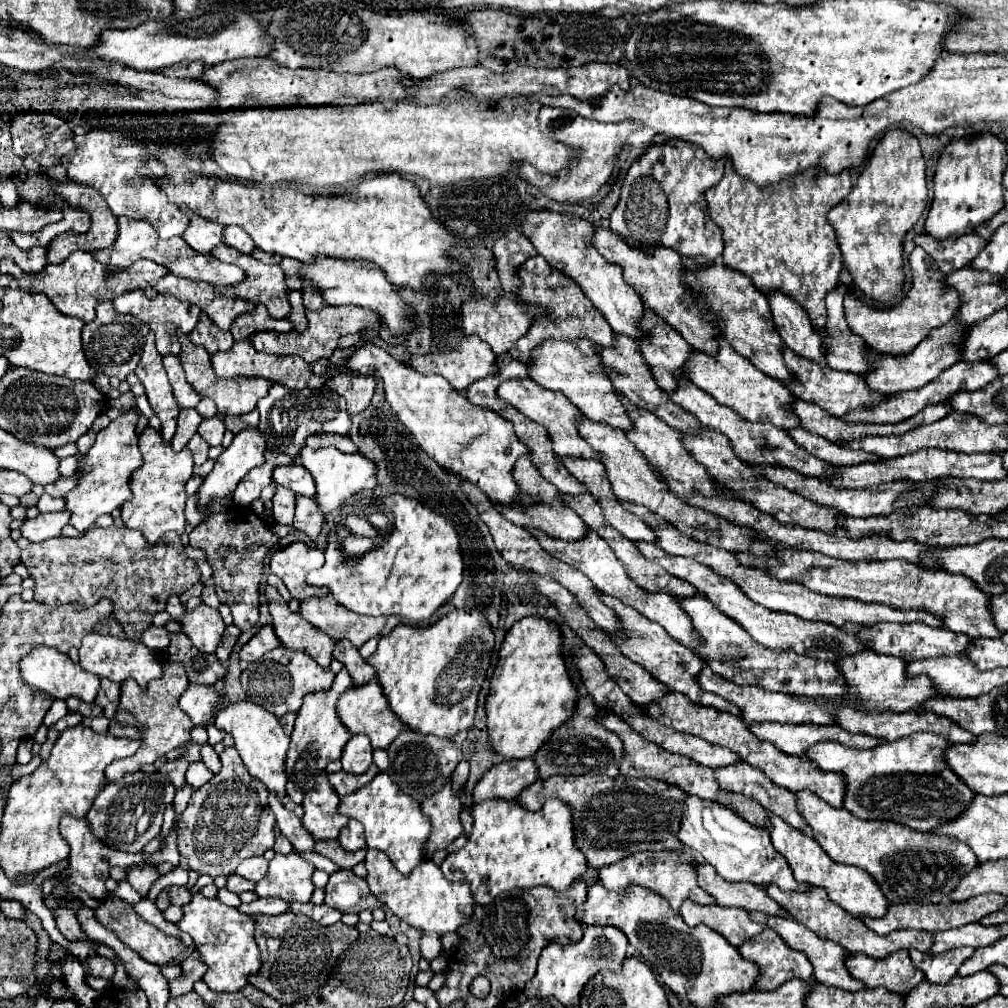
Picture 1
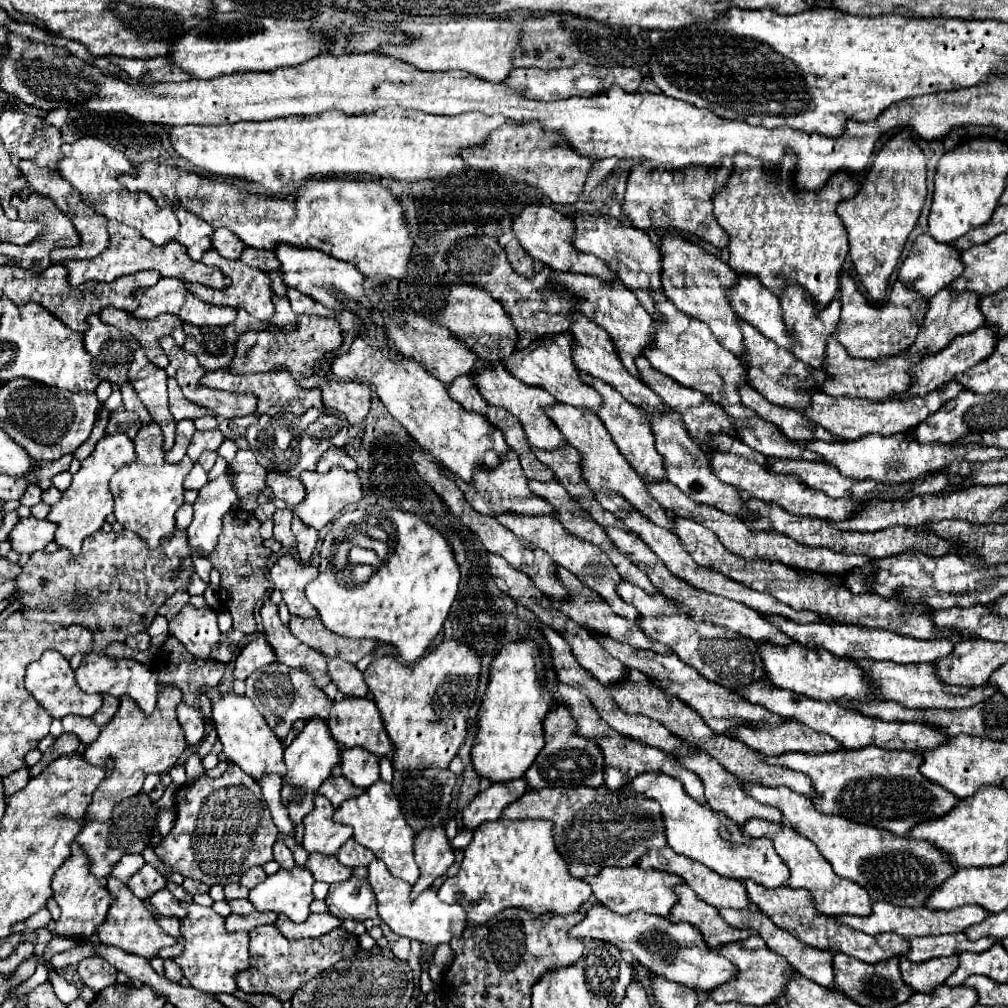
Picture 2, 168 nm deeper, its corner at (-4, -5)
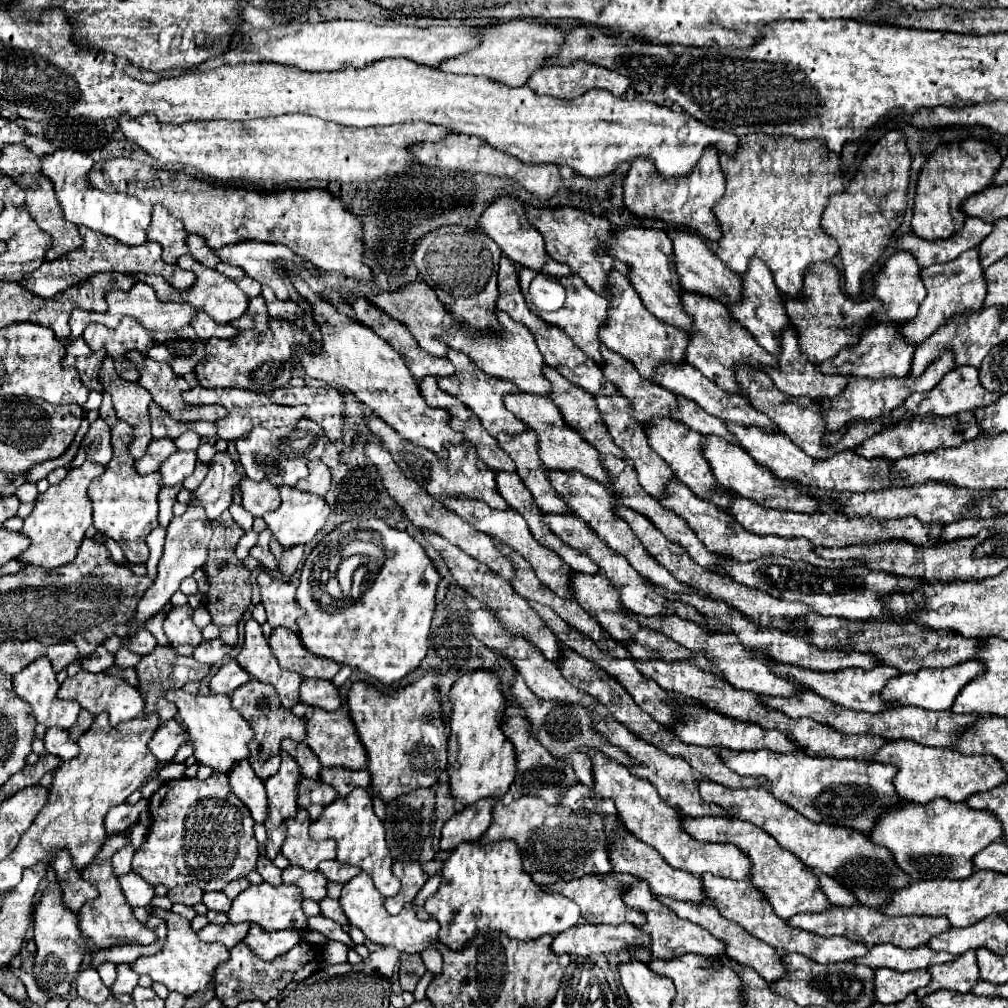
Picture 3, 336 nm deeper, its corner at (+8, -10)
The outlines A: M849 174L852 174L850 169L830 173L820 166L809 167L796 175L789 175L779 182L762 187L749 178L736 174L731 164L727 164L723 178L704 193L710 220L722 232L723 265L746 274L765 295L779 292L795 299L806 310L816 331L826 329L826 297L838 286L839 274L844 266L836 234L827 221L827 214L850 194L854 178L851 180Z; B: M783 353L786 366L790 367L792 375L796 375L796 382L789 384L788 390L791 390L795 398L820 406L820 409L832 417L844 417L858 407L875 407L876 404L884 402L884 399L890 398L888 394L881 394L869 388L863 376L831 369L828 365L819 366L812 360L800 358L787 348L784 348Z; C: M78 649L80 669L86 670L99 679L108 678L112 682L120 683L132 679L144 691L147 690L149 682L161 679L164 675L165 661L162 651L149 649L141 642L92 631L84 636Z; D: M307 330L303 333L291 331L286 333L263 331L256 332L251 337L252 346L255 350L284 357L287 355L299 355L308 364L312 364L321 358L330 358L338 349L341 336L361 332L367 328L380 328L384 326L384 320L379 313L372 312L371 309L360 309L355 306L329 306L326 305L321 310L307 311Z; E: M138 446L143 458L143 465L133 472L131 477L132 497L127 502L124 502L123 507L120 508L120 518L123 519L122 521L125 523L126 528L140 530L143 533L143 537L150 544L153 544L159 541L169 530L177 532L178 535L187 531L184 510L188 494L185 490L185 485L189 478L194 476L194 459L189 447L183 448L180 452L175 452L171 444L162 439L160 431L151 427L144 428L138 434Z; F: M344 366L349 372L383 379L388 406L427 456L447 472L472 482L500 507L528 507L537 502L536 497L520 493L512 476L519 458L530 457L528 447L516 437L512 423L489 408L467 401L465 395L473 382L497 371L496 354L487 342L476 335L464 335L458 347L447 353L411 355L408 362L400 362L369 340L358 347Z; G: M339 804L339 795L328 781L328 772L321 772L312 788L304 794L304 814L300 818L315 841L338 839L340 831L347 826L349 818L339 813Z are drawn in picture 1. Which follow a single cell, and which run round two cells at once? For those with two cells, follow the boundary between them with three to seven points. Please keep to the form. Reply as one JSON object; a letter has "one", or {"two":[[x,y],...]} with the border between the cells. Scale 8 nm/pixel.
{"A":"one","B":"one","C":"one","D":"one","E":"one","F":{"two":[[408,361],[416,371],[424,374],[437,373],[453,388],[464,394]]},"G":"one"}

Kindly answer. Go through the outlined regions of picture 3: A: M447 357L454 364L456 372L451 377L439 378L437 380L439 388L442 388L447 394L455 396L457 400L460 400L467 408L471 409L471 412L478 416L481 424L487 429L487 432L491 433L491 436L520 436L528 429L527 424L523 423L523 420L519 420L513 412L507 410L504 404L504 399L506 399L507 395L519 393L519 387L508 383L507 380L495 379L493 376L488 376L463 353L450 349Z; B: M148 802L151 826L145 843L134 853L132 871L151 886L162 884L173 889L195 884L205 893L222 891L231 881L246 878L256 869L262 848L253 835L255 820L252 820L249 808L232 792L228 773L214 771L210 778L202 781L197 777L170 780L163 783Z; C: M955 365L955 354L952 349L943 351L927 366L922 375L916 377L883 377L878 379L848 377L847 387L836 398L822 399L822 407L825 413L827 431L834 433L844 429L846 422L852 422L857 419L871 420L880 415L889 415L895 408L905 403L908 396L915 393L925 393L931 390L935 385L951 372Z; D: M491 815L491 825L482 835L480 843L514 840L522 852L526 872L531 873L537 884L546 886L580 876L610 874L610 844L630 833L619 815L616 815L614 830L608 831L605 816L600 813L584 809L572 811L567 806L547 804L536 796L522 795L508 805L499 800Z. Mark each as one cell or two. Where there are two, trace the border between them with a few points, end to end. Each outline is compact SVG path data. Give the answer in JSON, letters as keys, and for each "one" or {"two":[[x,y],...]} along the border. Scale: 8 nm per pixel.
{"A":"one","B":"one","C":"one","D":"one"}

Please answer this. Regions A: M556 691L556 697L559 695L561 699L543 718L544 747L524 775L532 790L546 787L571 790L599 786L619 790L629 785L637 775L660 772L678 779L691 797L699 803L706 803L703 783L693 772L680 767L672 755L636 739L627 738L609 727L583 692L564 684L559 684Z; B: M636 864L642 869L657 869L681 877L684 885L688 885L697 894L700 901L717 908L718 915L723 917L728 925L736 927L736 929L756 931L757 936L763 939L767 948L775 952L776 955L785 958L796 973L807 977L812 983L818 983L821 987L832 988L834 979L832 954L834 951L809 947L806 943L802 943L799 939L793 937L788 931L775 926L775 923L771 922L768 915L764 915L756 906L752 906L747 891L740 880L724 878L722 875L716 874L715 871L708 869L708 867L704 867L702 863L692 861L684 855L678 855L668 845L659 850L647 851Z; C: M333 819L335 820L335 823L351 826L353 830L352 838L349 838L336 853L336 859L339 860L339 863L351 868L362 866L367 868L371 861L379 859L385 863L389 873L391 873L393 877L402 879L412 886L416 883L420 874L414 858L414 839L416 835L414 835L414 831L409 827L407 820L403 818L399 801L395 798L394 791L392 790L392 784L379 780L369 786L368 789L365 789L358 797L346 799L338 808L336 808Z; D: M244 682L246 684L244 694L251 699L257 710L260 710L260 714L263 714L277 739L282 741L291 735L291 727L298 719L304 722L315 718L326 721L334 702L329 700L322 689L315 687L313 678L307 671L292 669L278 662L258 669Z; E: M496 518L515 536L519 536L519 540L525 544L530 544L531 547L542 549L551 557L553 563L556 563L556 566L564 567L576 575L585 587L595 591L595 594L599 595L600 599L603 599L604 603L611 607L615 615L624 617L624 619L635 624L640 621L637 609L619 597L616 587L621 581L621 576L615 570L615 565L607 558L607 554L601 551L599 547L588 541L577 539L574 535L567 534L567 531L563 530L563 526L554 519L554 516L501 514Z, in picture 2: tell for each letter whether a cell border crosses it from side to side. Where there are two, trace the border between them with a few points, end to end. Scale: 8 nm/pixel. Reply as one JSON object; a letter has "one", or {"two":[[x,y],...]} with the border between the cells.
{"A":{"two":[[558,702],[569,710],[575,723],[573,731],[591,738],[602,752],[604,785]]},"B":{"two":[[751,906],[745,908],[717,908]]},"C":{"two":[[352,839],[367,848],[376,858]]},"D":"one","E":"one"}

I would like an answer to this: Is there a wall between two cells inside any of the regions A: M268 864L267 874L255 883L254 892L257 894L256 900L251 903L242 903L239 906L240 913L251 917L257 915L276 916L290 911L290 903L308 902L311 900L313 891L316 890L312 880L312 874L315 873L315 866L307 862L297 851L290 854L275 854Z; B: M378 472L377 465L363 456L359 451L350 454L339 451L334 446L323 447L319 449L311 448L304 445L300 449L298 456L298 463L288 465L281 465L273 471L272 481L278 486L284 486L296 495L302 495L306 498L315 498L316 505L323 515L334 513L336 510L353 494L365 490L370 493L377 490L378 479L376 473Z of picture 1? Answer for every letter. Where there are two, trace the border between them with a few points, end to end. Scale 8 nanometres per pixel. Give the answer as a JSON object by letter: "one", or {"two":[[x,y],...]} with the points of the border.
{"A":{"two":[[258,897],[280,897],[290,902]]},"B":{"two":[[298,463],[311,475],[314,481],[314,497]]}}

